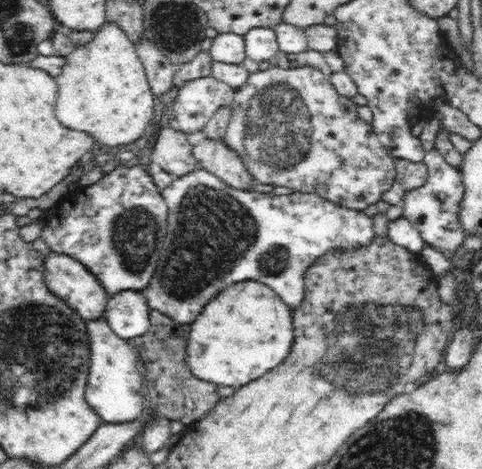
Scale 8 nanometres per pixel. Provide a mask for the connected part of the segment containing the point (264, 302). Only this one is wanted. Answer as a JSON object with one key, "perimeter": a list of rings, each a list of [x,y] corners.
{"perimeter":[[[244,281],[225,288],[209,306],[190,323],[186,338],[185,362],[188,369],[199,381],[212,382],[218,386],[245,386],[267,374],[272,368],[279,367],[288,357],[294,343],[294,326],[290,308],[269,286],[256,281]]]}

